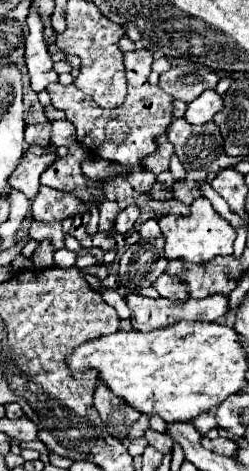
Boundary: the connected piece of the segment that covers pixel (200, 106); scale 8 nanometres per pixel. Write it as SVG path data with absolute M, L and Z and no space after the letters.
M205 91L201 97L197 97L187 105L187 111L183 117L191 125L203 125L211 121L213 115L219 113L221 109L223 109L223 99L215 91Z

